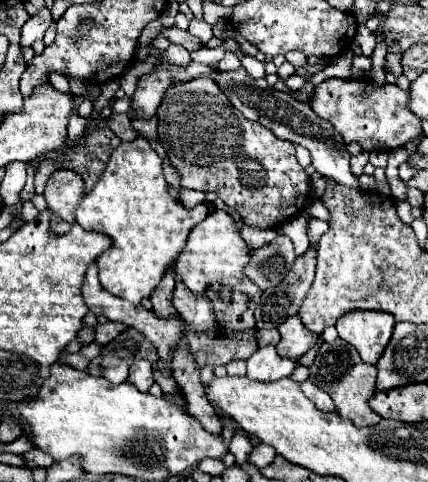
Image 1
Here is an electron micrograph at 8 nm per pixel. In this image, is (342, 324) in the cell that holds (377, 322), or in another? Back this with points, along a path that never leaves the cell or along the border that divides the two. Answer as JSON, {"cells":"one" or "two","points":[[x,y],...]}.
{"cells":"one","points":[[369,324]]}

